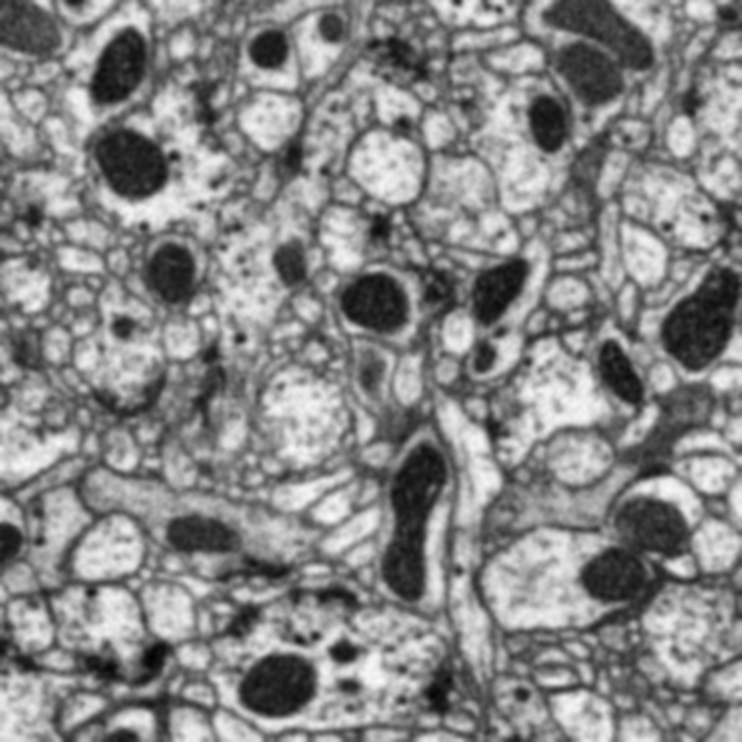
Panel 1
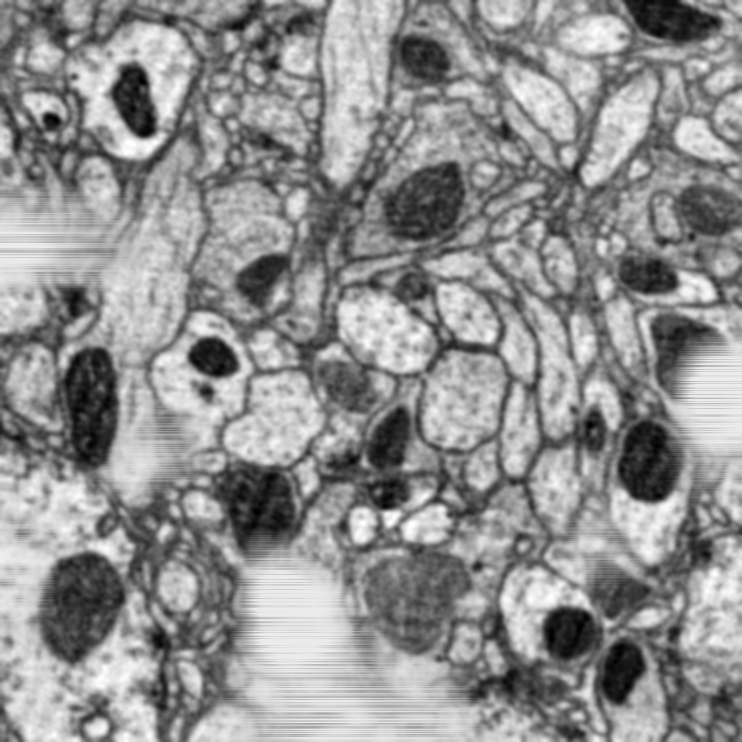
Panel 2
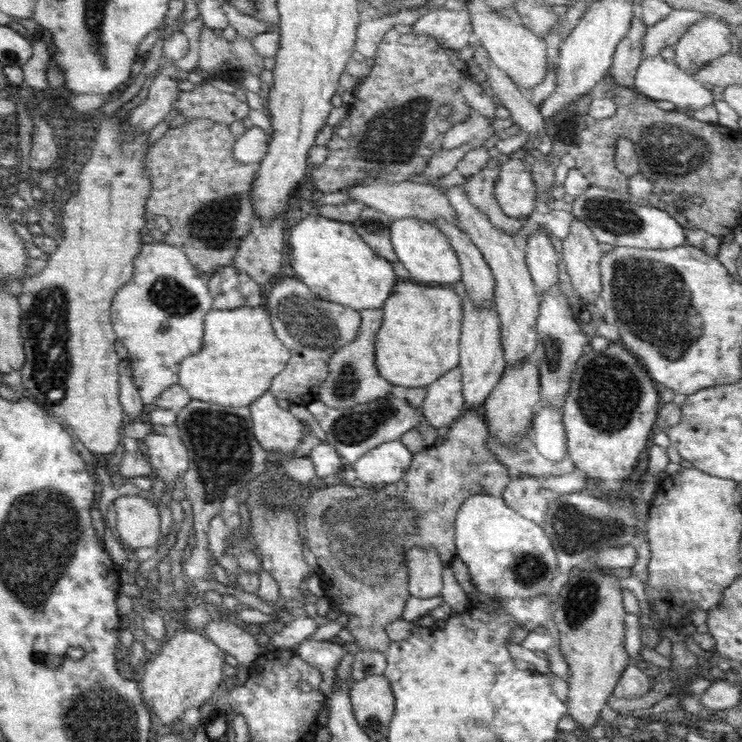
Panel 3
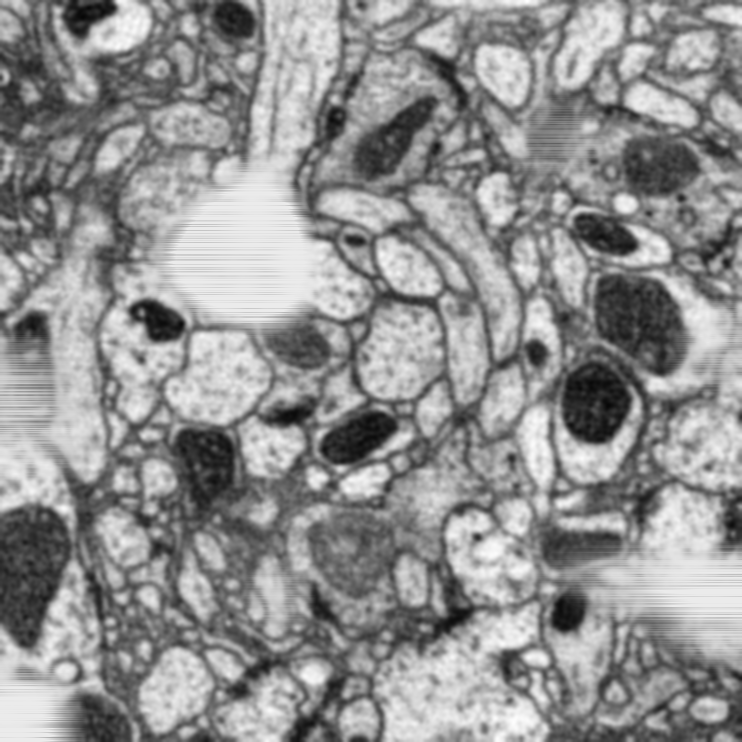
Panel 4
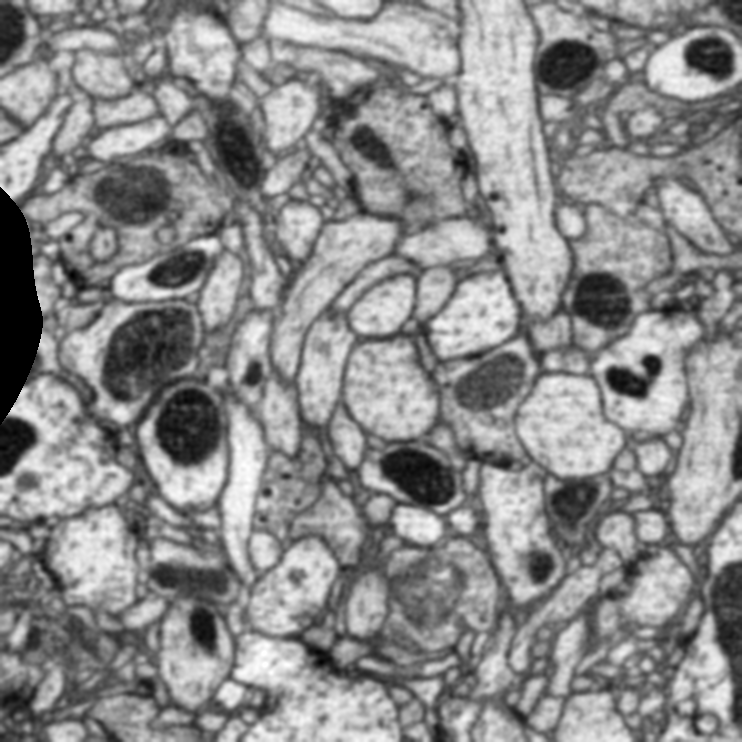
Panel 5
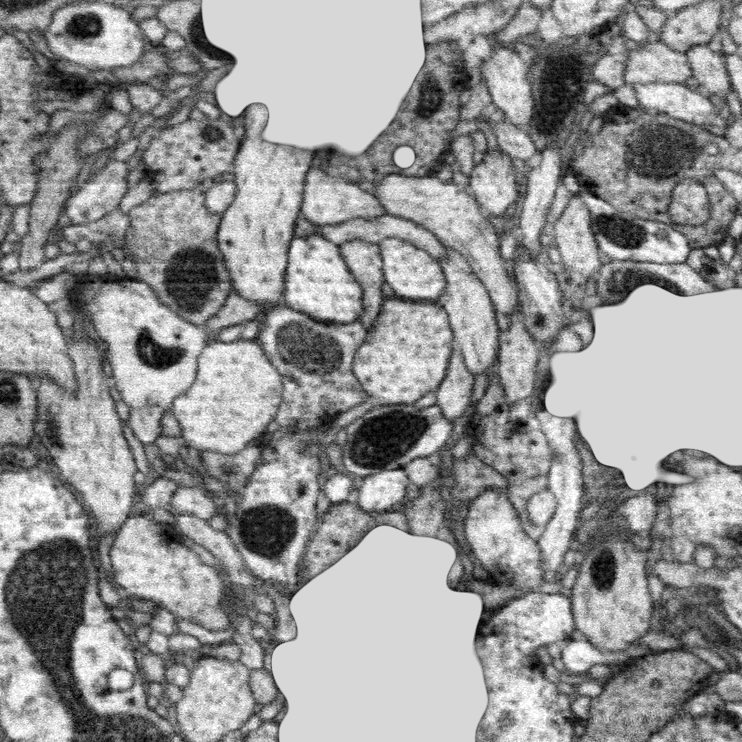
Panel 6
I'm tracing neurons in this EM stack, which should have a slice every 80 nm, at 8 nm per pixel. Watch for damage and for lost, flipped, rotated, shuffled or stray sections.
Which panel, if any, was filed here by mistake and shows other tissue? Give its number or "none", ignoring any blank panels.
1

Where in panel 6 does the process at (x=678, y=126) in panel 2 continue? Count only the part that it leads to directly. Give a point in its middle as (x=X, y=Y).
(x=679, y=100)

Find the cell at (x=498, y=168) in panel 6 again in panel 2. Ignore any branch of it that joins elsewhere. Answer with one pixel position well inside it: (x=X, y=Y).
(x=560, y=264)

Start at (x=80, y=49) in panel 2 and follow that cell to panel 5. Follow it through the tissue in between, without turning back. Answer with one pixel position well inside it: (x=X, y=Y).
(x=703, y=63)

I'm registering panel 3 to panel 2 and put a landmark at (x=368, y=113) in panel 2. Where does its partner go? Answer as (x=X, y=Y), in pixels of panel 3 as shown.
(x=328, y=50)

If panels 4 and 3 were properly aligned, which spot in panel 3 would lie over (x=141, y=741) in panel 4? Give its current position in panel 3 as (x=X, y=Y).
(x=154, y=723)

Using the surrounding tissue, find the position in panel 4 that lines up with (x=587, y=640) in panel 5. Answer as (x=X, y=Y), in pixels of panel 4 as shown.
(x=190, y=593)

